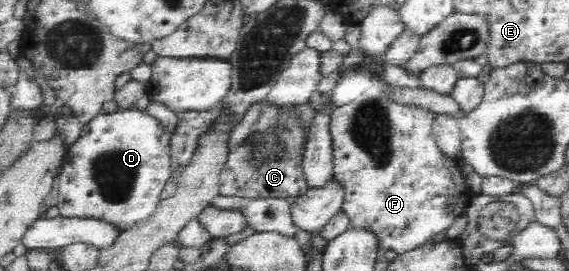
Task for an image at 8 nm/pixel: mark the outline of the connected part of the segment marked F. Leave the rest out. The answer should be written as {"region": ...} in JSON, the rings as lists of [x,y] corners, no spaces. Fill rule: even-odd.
{"region":[[[367,66],[349,69],[338,77],[332,89],[329,131],[331,132],[331,138],[333,138],[333,178],[335,178],[337,182],[343,182],[343,186],[345,186],[345,201],[342,205],[342,209],[350,220],[350,226],[361,229],[372,229],[378,238],[378,243],[381,248],[385,248],[386,251],[392,250],[398,255],[402,255],[403,253],[408,253],[417,247],[425,245],[425,243],[432,241],[435,235],[451,227],[457,217],[461,217],[461,215],[465,214],[465,209],[473,197],[473,192],[466,184],[466,178],[461,176],[459,161],[455,162],[447,159],[439,151],[433,139],[432,129],[433,121],[435,121],[436,117],[435,112],[419,106],[390,102],[384,96],[384,93],[382,93],[387,83],[383,79],[378,79],[378,77],[379,76],[371,72],[371,68],[367,68]]]}

